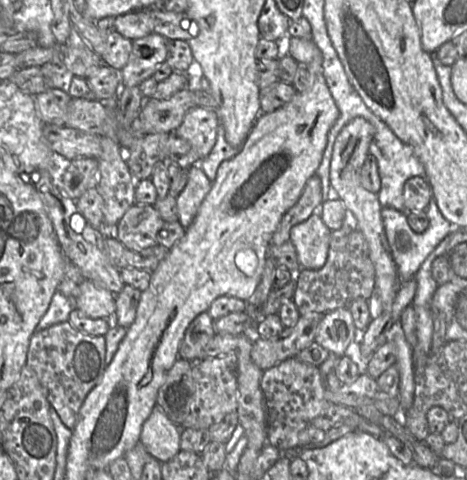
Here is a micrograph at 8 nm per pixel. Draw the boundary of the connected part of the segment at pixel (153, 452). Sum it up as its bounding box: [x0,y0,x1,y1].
[140,405,181,463]

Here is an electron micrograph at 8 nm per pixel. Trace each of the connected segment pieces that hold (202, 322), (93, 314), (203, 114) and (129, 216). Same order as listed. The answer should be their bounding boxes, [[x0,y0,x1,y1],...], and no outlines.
[[178,311,215,362],[73,279,116,319],[174,106,219,160],[114,203,164,251]]

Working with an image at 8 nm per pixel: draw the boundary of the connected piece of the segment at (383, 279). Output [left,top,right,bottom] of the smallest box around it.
[330,117,401,311]

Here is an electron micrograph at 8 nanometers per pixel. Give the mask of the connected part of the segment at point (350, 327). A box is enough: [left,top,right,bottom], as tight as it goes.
[314,307,356,357]

